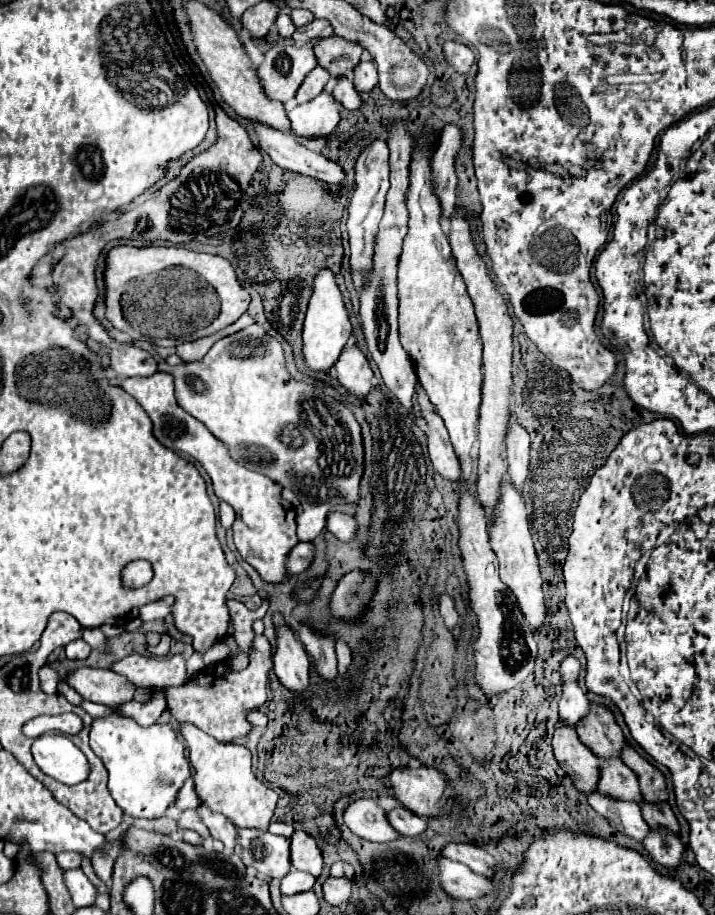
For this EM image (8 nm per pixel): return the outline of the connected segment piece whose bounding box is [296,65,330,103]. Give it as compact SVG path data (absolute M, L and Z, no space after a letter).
M320 65L314 67L314 69L306 75L304 83L300 85L300 89L298 89L298 93L296 93L296 101L298 101L298 103L306 103L306 101L314 99L316 95L320 95L320 93L324 91L324 87L326 87L328 81L330 81L328 71L324 71Z

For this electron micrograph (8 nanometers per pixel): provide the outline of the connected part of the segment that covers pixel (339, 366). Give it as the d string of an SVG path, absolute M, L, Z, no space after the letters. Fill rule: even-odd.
M350 343L336 361L336 373L338 373L338 383L346 387L348 395L360 405L366 403L366 397L372 391L374 373L368 365L366 355L354 343Z

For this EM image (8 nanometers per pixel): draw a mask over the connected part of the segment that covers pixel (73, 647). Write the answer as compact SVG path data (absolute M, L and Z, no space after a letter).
M76 639L76 641L72 641L72 643L66 645L66 657L68 659L86 659L90 655L90 651L92 649L82 639Z

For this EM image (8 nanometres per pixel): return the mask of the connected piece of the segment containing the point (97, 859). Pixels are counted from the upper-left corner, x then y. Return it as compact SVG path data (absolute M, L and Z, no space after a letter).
M96 853L96 855L92 857L92 867L94 867L96 875L100 877L100 881L104 881L106 885L110 883L110 877L112 877L112 865L114 865L114 861L112 861L112 857L108 857L108 855Z

